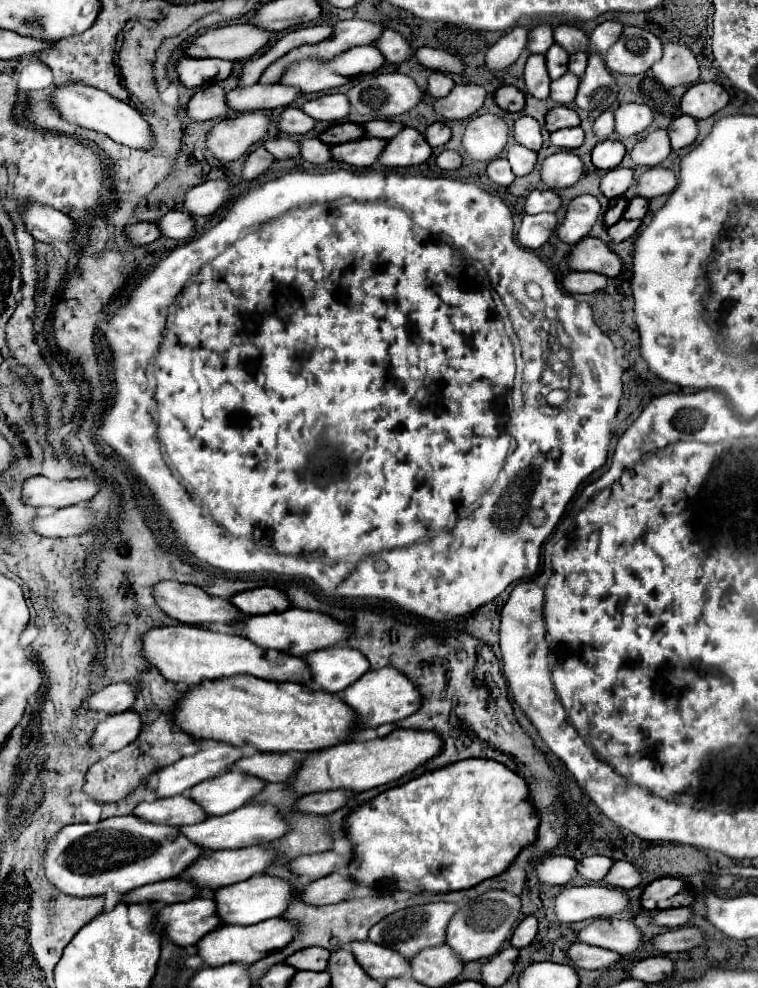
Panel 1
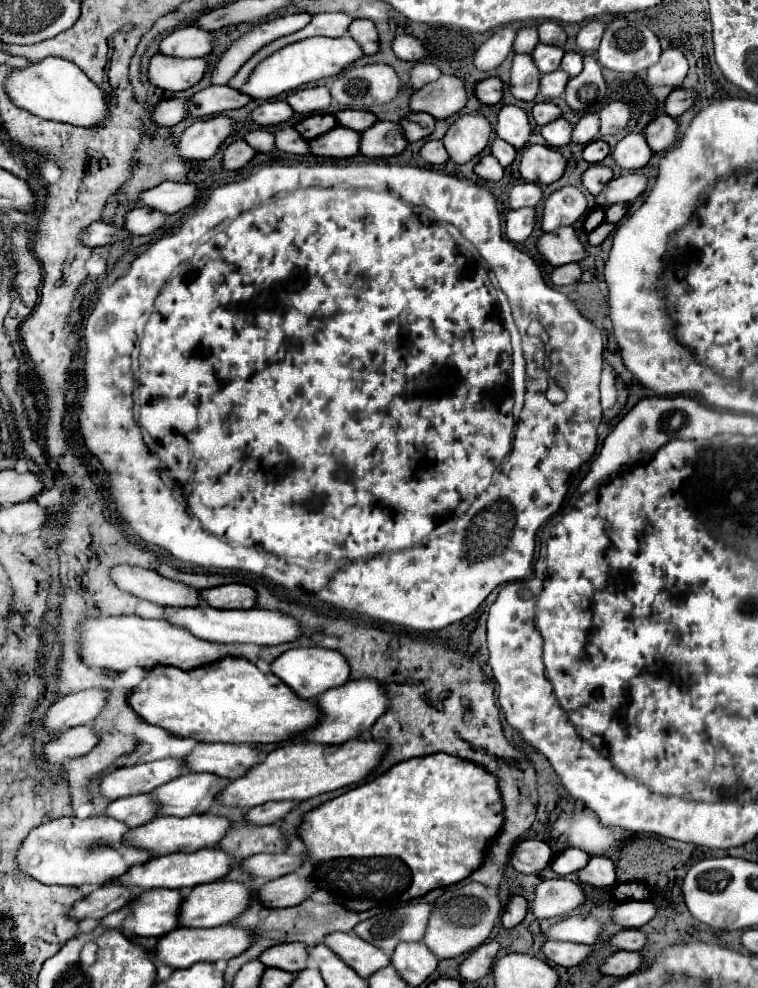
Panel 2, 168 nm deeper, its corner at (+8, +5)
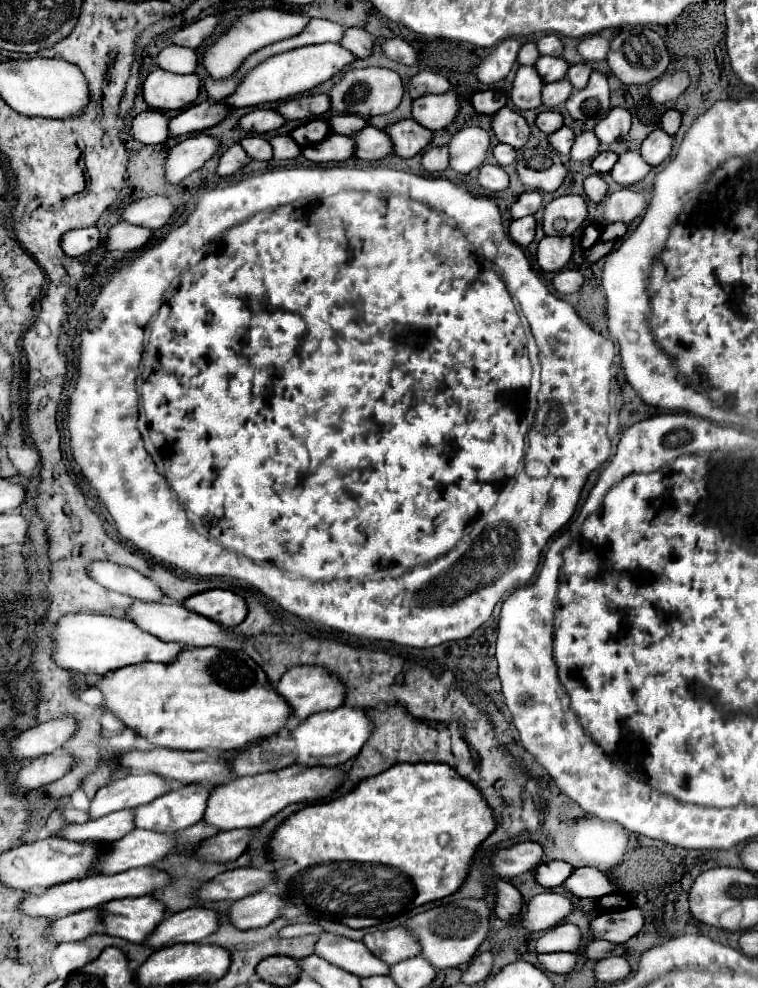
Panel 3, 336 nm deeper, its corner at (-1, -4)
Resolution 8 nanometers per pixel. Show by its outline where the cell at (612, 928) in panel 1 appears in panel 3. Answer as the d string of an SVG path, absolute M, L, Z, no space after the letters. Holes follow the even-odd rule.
M560 923L552 929L548 929L538 941L536 951L538 953L554 953L554 951L578 951L582 941L582 933L576 925Z

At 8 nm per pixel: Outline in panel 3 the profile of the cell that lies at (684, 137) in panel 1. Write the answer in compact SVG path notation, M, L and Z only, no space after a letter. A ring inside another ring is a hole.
M654 129L646 139L644 143L640 145L640 155L642 159L656 167L660 165L664 159L670 157L670 151L672 151L672 137L670 135L664 135L664 131L658 131Z

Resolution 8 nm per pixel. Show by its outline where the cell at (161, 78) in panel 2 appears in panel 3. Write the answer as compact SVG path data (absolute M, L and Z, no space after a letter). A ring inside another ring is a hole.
M156 69L146 77L142 85L142 97L152 109L178 111L198 97L198 89L200 79L194 73L172 75L168 71Z

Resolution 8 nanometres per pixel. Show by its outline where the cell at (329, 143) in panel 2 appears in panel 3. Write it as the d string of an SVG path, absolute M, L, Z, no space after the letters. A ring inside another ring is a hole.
M328 133L320 143L304 147L302 155L314 163L328 163L328 161L344 161L352 157L352 151L354 151L352 139Z

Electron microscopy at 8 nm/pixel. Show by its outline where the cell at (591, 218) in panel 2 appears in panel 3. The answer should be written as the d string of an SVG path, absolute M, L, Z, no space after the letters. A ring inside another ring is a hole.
M590 223L590 225L584 229L584 233L582 233L582 243L580 243L580 245L582 245L584 249L592 247L592 245L598 241L600 231L602 231L602 225L598 225L598 223Z

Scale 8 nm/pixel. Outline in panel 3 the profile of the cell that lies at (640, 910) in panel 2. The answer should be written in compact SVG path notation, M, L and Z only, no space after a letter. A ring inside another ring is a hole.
M628 907L620 911L608 911L590 921L590 931L594 939L604 939L610 943L626 943L644 925L642 911L638 907Z

